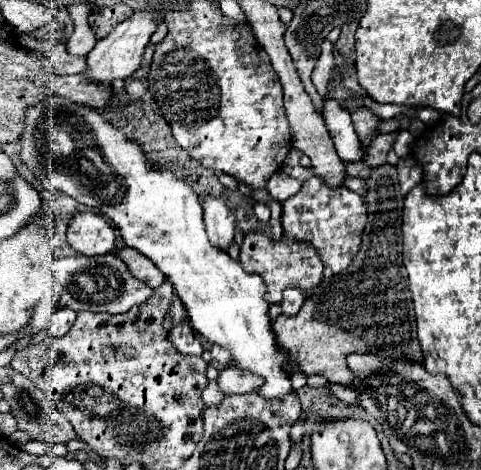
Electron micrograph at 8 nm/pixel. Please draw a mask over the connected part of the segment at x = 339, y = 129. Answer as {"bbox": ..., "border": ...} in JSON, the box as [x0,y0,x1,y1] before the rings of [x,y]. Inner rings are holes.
{"bbox":[324,100,364,162],"border":[[[324,100],[324,120],[342,162],[362,162],[364,148],[352,126],[350,114],[336,100]]]}

